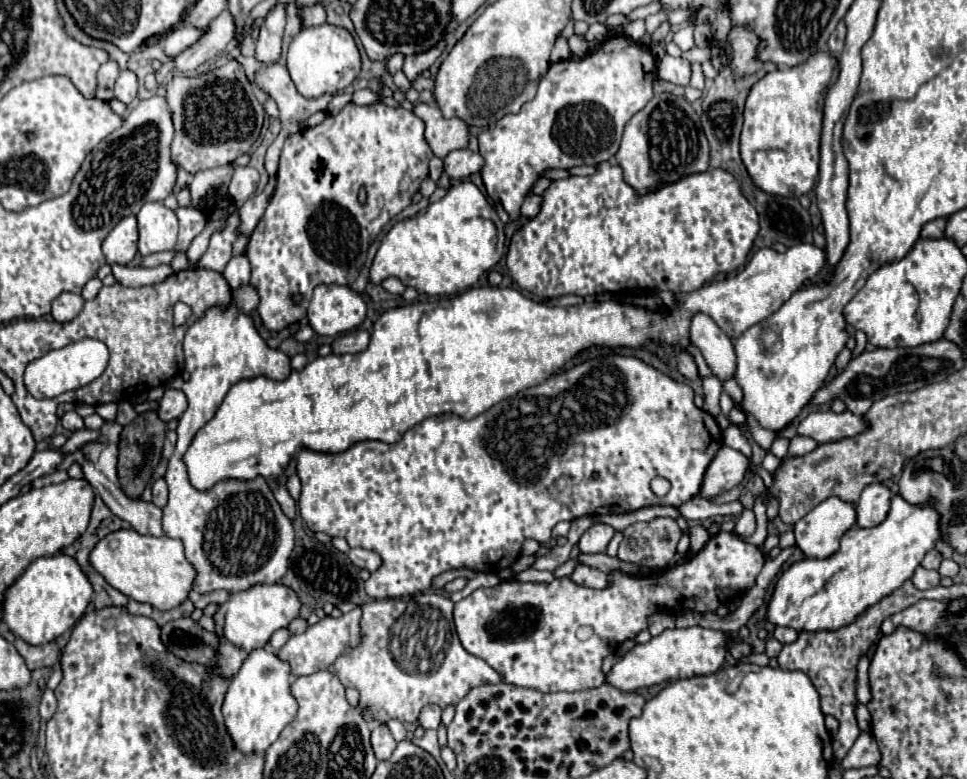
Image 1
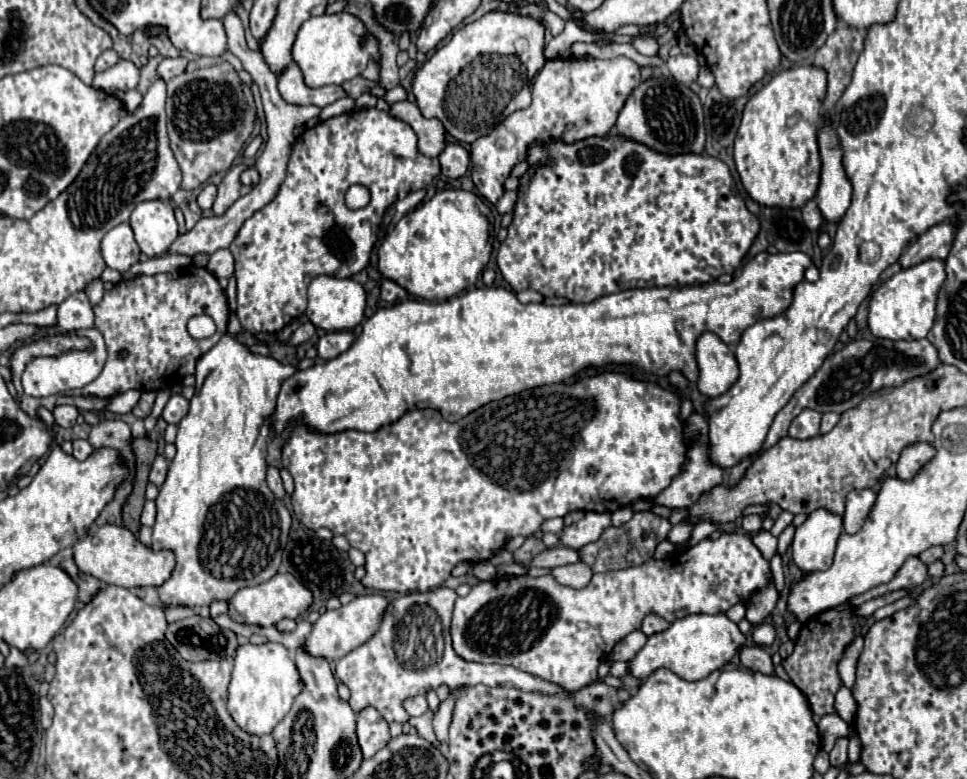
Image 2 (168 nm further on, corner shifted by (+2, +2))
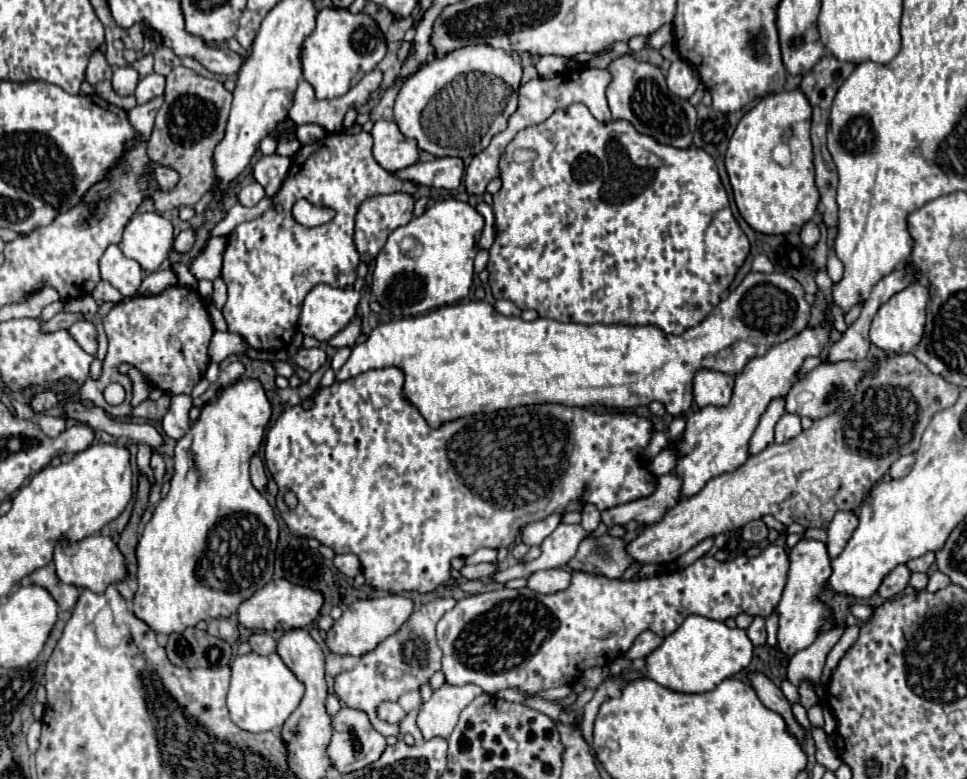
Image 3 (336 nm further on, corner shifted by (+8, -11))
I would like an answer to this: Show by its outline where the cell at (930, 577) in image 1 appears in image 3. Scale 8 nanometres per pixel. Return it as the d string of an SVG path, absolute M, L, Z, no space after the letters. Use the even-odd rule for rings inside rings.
M901 564L901 566L893 568L893 570L885 576L885 580L883 580L881 588L879 588L879 596L881 596L883 600L895 598L899 592L903 592L903 590L909 586L909 578L911 578L911 570L907 570L907 566Z

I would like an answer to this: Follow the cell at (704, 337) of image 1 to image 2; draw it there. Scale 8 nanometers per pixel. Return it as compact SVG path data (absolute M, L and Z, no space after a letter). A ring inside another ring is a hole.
M703 333L697 341L697 387L707 397L719 397L739 377L733 347L725 345L715 333Z

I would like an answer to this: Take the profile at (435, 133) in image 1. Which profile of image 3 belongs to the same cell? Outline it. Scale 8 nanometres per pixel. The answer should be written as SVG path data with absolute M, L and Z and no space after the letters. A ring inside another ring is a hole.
M377 120L373 130L373 156L385 170L403 170L419 162L419 146L415 138L401 134L395 122Z

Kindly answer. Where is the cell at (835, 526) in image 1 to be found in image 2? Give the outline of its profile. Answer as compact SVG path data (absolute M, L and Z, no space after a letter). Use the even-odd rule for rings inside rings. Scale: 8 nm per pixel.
M825 509L813 511L807 521L797 527L791 549L793 561L803 573L815 573L819 569L829 569L833 563L833 553L837 539L843 531L841 517L825 513Z

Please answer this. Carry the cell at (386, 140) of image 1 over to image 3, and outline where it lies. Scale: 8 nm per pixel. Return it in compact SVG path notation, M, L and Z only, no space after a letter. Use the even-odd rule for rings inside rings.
M363 130L359 134L333 132L315 144L301 146L301 150L293 156L289 174L281 190L273 198L273 208L269 208L255 220L239 224L227 236L227 250L223 256L221 276L227 284L227 294L229 294L223 306L223 316L227 320L229 332L241 334L243 340L255 350L277 352L277 350L287 348L297 330L301 304L313 286L329 284L333 288L349 288L357 280L357 266L361 260L359 260L359 250L355 246L353 234L355 234L355 214L359 212L359 206L367 198L373 198L379 194L395 194L395 192L405 192L405 194L415 196L419 192L419 184L411 180L395 178L393 172L383 170L383 166L375 162L371 154L371 134L369 132L363 132ZM293 198L305 198L311 204L333 208L337 216L323 226L303 228L291 216Z

